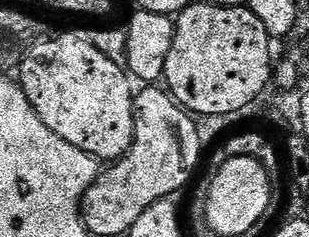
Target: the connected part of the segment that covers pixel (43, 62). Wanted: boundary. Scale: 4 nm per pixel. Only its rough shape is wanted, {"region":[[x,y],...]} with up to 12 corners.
{"region":[[77,32],[19,65],[63,142],[116,162],[133,144],[134,85]]}

